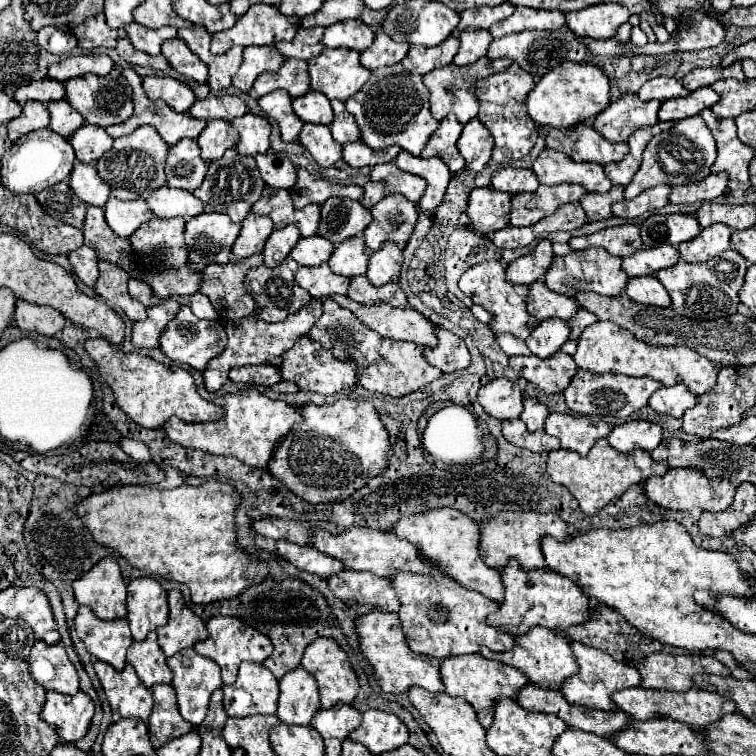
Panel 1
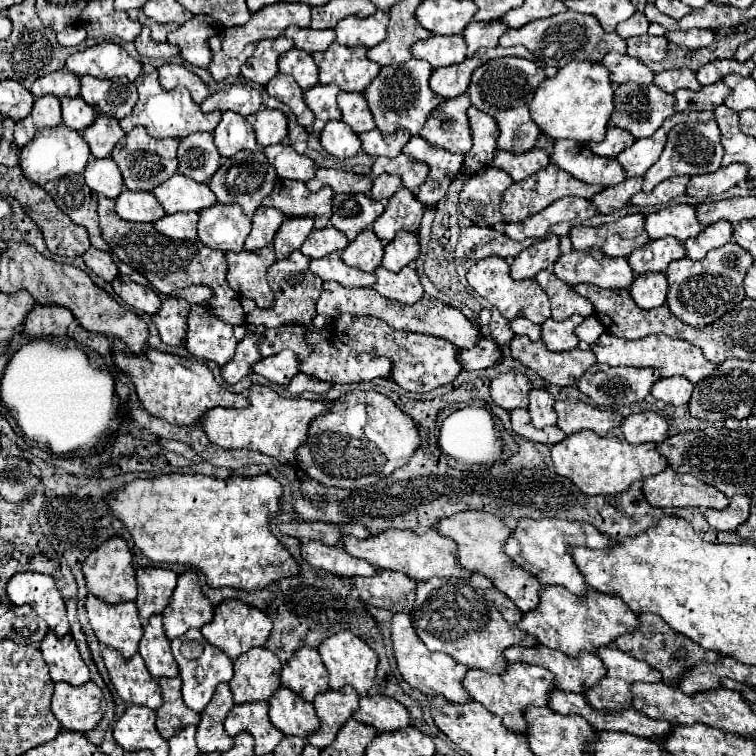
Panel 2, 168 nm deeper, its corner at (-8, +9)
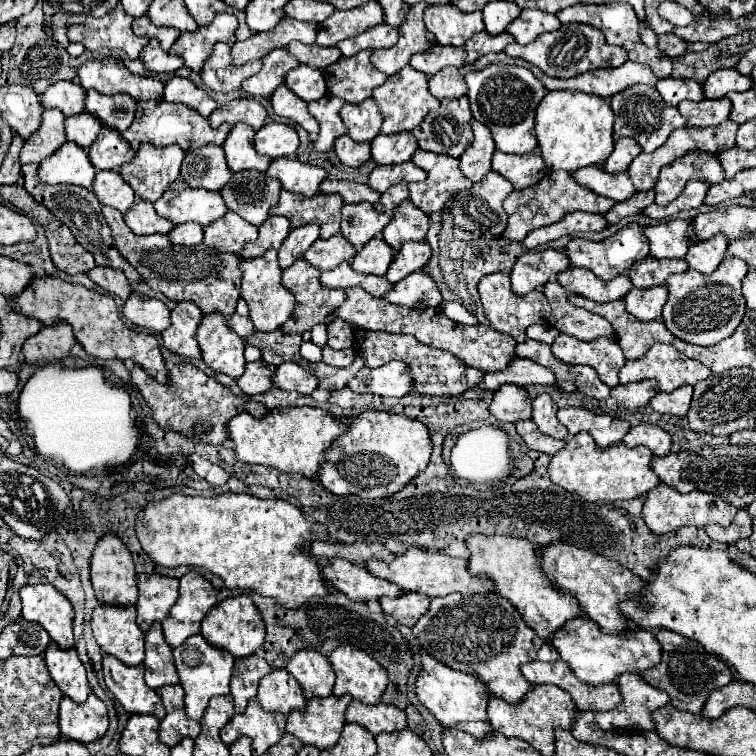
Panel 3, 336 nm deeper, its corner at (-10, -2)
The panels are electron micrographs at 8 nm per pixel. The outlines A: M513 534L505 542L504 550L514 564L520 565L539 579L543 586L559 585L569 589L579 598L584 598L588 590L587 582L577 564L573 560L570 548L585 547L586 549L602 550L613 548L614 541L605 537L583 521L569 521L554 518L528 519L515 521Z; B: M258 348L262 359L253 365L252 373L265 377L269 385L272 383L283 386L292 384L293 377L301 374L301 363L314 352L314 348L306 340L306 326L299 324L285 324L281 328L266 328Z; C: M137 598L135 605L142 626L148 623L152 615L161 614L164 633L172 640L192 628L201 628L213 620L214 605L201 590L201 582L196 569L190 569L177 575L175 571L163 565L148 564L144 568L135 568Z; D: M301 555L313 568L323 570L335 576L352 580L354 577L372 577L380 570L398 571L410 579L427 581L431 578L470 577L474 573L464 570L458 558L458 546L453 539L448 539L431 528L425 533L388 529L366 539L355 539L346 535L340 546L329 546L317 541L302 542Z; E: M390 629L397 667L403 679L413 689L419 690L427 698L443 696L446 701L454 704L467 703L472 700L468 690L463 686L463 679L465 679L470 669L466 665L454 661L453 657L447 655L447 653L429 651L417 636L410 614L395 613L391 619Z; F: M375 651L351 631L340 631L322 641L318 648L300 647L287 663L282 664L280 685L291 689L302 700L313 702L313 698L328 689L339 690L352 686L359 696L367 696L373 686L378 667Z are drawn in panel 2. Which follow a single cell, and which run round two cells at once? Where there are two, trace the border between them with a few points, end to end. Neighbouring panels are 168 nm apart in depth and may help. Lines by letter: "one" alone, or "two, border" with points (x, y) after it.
A: one
B: two, border (262, 358), (270, 356), (285, 347), (290, 348), (302, 361)
C: two, border (178, 575), (173, 592), (162, 613)
D: two, border (340, 545), (356, 558), (362, 558), (370, 562), (379, 570)
E: one
F: two, border (318, 648), (322, 663), (329, 675), (328, 684), (330, 687)

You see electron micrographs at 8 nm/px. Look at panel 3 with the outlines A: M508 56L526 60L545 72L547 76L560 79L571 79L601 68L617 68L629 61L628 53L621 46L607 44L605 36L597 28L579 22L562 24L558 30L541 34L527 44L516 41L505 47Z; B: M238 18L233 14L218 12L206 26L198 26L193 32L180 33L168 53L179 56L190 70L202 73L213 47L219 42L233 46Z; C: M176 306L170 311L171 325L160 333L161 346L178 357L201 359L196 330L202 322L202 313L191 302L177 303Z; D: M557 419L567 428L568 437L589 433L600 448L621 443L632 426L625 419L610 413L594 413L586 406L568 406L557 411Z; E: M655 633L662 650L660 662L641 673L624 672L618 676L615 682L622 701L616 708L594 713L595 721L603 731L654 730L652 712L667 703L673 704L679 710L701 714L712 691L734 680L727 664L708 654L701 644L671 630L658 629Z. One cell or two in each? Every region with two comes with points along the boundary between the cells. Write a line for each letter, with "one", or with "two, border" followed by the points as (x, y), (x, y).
A: one
B: one
C: one
D: one
E: two, border (639, 675), (653, 686), (662, 689), (670, 702)

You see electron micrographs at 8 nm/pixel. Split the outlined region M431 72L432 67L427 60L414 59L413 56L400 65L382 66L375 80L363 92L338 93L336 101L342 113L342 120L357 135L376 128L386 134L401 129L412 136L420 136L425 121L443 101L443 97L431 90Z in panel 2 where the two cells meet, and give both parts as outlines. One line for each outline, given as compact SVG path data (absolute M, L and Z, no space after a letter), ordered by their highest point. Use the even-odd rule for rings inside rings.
M408 59L400 65L382 66L375 80L363 90L369 110L373 115L376 129L390 134L397 130L406 130L412 136L420 136L421 128L433 109L440 105L443 97L431 90L429 79L432 67L423 59Z
M340 91L336 101L342 113L342 120L357 135L376 128L363 92Z

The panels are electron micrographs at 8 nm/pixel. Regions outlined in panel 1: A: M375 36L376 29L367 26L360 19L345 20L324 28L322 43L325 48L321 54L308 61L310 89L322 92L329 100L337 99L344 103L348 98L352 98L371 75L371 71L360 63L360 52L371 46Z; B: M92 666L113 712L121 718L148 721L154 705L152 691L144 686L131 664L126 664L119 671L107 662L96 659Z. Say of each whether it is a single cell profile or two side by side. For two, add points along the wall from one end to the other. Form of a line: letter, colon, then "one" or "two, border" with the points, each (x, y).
A: two, border (325, 48), (348, 47), (355, 49), (359, 53)
B: one

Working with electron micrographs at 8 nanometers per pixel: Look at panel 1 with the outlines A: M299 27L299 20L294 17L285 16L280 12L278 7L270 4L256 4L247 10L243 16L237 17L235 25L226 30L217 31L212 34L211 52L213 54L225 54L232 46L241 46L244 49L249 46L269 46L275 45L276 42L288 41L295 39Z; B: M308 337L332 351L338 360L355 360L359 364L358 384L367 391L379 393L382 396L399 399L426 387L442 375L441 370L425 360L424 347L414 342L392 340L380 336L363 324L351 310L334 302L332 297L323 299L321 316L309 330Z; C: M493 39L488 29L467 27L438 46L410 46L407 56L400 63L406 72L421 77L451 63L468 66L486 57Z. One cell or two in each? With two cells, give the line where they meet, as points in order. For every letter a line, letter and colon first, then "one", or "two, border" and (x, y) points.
A: one
B: one
C: two, border (457, 35), (459, 46), (452, 58), (452, 62)

